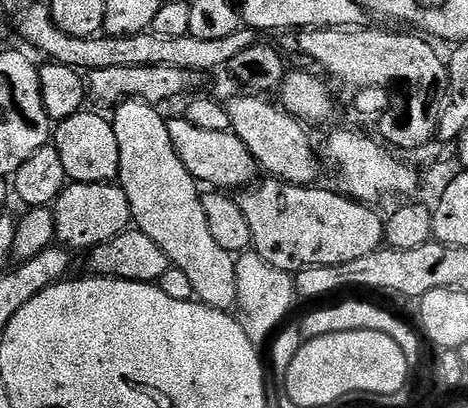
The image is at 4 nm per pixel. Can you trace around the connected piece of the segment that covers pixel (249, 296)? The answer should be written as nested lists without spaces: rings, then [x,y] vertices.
[[[252,249],[239,254],[235,265],[238,318],[249,341],[260,347],[284,323],[282,321],[289,313],[294,301],[296,302],[294,277],[272,267]]]

